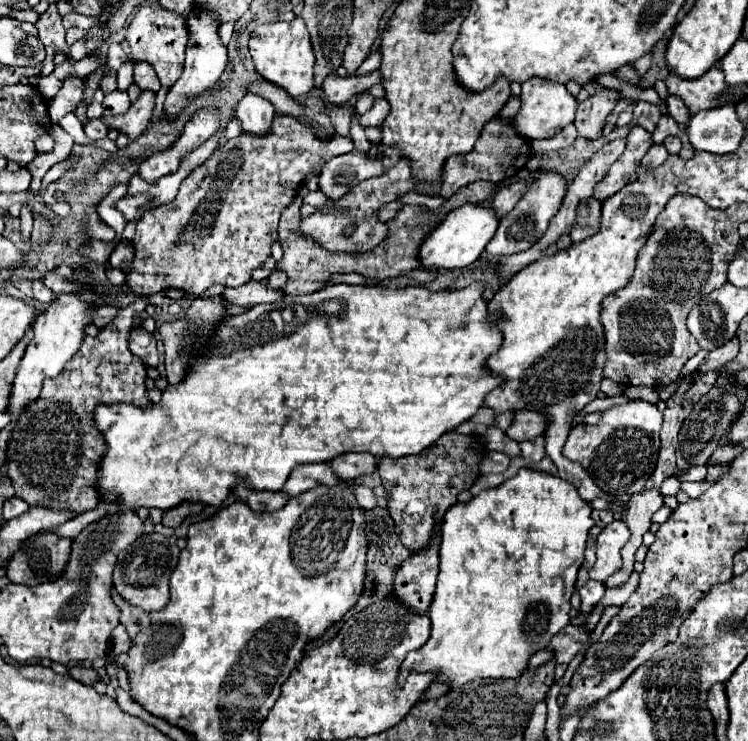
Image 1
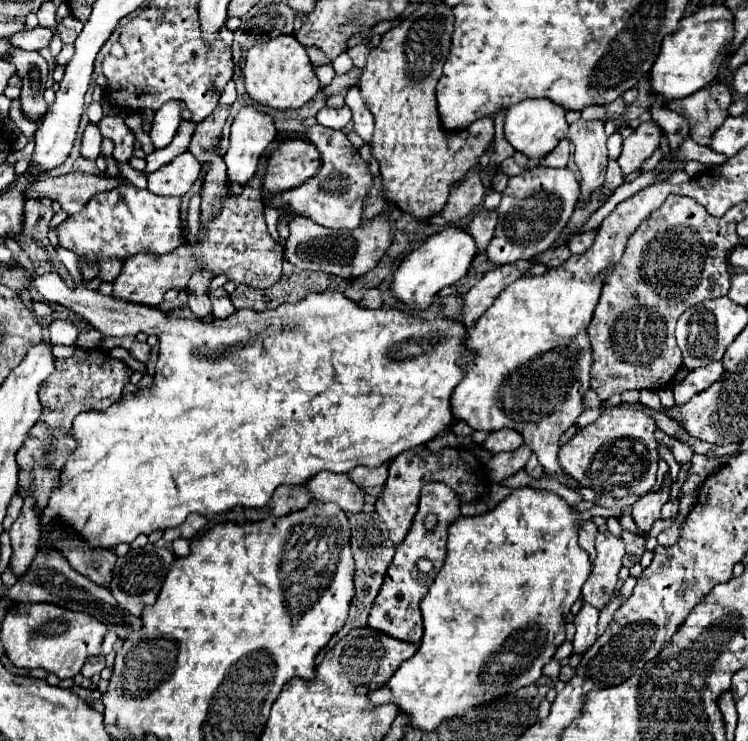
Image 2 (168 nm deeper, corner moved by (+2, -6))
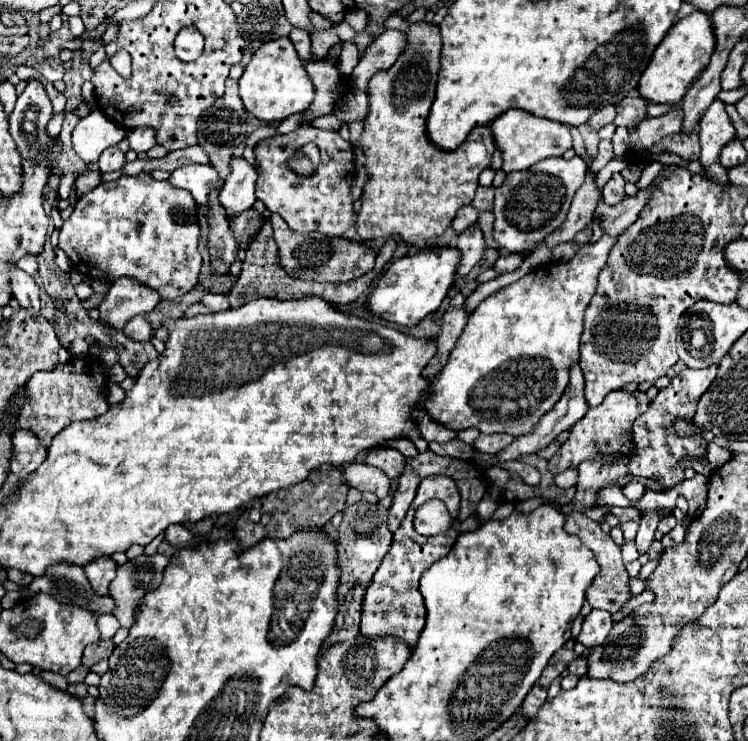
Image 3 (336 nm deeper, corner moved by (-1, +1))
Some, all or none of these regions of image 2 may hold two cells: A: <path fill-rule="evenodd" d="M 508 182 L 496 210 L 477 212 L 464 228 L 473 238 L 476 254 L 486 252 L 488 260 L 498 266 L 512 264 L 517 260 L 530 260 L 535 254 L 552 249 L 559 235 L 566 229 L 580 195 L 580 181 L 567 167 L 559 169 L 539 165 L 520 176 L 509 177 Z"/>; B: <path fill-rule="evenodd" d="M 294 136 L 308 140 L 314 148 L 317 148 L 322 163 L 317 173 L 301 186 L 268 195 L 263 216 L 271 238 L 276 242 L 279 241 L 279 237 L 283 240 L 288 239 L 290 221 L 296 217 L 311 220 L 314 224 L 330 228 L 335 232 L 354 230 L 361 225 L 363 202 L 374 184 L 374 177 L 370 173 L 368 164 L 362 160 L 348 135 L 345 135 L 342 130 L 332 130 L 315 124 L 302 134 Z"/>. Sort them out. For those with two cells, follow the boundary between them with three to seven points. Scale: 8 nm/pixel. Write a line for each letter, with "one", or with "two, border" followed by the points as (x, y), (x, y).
A: two, border (495, 210), (496, 223), (492, 236), (486, 246), (486, 251)
B: two, border (266, 205), (284, 207), (286, 209), (276, 222), (276, 231), (280, 236)

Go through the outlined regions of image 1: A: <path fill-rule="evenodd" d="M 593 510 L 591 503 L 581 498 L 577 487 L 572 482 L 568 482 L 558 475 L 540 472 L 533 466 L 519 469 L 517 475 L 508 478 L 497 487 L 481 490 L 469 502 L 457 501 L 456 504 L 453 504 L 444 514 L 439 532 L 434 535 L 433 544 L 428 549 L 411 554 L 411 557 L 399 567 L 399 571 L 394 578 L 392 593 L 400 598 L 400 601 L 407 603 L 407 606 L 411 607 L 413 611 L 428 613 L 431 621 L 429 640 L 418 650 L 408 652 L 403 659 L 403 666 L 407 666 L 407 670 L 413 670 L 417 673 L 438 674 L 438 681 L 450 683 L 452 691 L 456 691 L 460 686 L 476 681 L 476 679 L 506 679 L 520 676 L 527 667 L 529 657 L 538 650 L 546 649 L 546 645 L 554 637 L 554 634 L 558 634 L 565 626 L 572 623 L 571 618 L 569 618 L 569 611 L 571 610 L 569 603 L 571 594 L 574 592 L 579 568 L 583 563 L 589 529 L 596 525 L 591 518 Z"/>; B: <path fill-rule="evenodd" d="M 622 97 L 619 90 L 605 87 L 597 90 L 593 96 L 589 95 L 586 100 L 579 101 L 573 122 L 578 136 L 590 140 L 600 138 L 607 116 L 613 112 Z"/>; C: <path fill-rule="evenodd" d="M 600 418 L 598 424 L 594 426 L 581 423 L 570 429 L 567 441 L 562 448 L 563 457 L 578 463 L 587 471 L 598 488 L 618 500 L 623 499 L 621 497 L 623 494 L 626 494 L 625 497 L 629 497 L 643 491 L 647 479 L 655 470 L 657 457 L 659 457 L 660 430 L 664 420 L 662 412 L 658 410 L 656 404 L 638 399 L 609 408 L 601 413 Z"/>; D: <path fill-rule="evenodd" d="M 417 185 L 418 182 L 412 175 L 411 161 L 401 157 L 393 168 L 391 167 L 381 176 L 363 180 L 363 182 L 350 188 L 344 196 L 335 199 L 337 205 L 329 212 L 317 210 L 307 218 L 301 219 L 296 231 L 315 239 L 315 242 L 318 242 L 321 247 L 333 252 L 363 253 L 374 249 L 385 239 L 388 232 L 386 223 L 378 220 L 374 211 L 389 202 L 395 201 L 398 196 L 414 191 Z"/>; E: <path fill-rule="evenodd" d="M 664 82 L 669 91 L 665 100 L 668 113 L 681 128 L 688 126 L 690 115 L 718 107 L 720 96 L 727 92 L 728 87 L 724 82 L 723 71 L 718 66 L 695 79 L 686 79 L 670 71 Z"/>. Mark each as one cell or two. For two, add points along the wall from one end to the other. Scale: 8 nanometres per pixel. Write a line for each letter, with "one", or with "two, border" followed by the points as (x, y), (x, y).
A: two, border (439, 532), (438, 571), (435, 588), (427, 608), (428, 612)
B: one
C: one
D: one
E: two, border (669, 94), (672, 93), (678, 96), (686, 105), (690, 114)

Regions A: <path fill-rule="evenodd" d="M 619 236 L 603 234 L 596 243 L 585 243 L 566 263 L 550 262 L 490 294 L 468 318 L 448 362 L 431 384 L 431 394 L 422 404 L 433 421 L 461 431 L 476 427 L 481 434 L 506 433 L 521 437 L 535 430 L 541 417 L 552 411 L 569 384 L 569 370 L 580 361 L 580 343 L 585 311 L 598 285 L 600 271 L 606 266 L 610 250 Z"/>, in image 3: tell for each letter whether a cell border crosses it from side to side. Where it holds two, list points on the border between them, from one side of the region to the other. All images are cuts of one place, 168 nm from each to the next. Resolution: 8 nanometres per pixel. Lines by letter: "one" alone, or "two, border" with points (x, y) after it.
A: one

